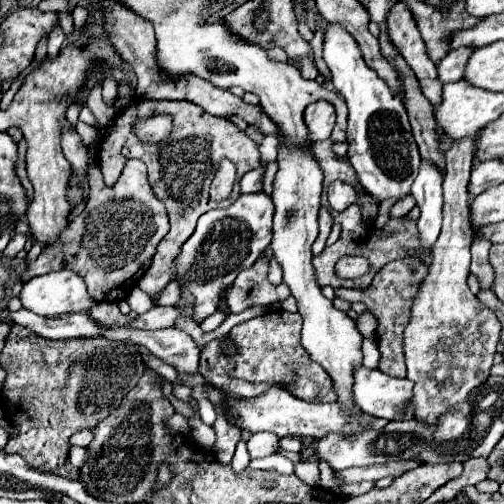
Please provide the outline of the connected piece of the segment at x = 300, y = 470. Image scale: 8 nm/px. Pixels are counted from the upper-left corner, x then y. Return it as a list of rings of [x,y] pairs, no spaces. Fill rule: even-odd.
[[[311,454],[307,458],[301,456],[301,460],[295,464],[295,476],[299,480],[303,480],[305,484],[309,484],[309,486],[319,486],[319,472],[317,472],[317,468],[319,468],[317,454]]]

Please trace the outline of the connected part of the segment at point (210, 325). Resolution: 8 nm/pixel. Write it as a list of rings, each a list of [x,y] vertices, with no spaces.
[[[217,310],[215,314],[211,314],[209,318],[205,318],[205,320],[201,322],[201,330],[203,330],[203,332],[211,332],[211,330],[215,330],[225,318],[227,318],[227,314],[221,312],[221,310]]]

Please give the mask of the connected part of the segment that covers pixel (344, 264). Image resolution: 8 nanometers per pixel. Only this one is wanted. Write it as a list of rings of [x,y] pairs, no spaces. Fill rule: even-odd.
[[[345,256],[337,262],[337,274],[365,274],[369,270],[369,262],[361,256]]]

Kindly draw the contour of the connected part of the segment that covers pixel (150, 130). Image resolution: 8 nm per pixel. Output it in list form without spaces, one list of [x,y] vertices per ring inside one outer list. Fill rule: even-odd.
[[[153,116],[149,120],[137,122],[135,132],[137,132],[137,138],[141,138],[143,142],[159,142],[169,136],[171,120],[169,116]]]

